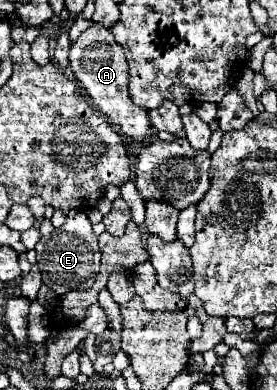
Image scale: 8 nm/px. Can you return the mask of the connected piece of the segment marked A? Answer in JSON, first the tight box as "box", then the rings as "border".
{"box":[70,25,152,141],"border":[[[90,25],[70,47],[70,69],[74,71],[80,85],[92,97],[92,103],[112,121],[116,131],[128,139],[144,141],[152,135],[152,121],[148,117],[148,109],[138,107],[128,93],[128,63],[120,45],[116,45],[108,27]]]}

